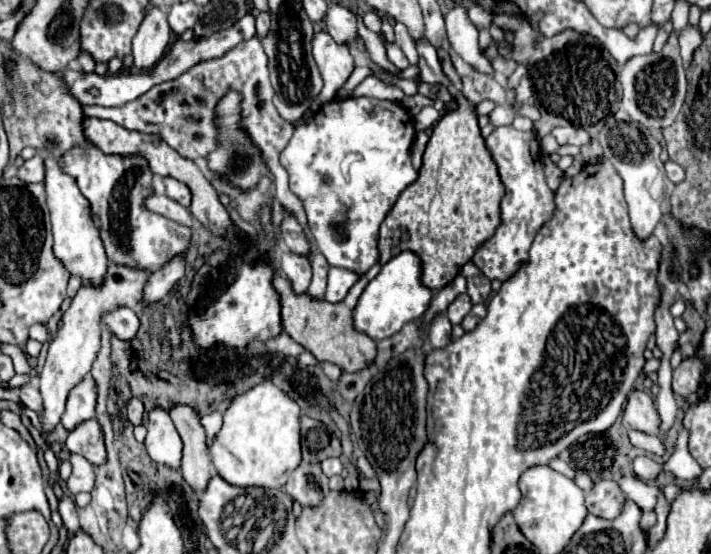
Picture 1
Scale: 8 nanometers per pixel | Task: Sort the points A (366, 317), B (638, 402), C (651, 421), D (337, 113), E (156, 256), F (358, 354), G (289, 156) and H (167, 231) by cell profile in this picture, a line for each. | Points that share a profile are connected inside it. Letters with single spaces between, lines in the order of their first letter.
A
B C
D G
E H
F

